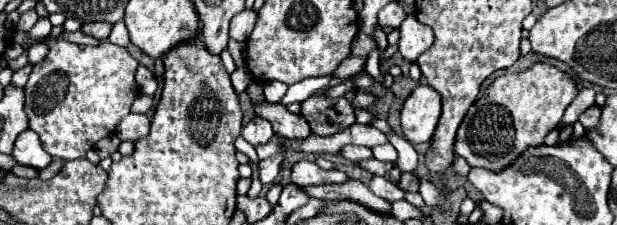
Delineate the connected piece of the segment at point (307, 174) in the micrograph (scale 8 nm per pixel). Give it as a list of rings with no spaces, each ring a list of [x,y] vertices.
[[[299,160],[291,168],[291,182],[299,186],[309,186],[309,184],[333,184],[333,182],[343,182],[347,180],[347,174],[339,170],[321,170],[315,162],[311,160]]]

